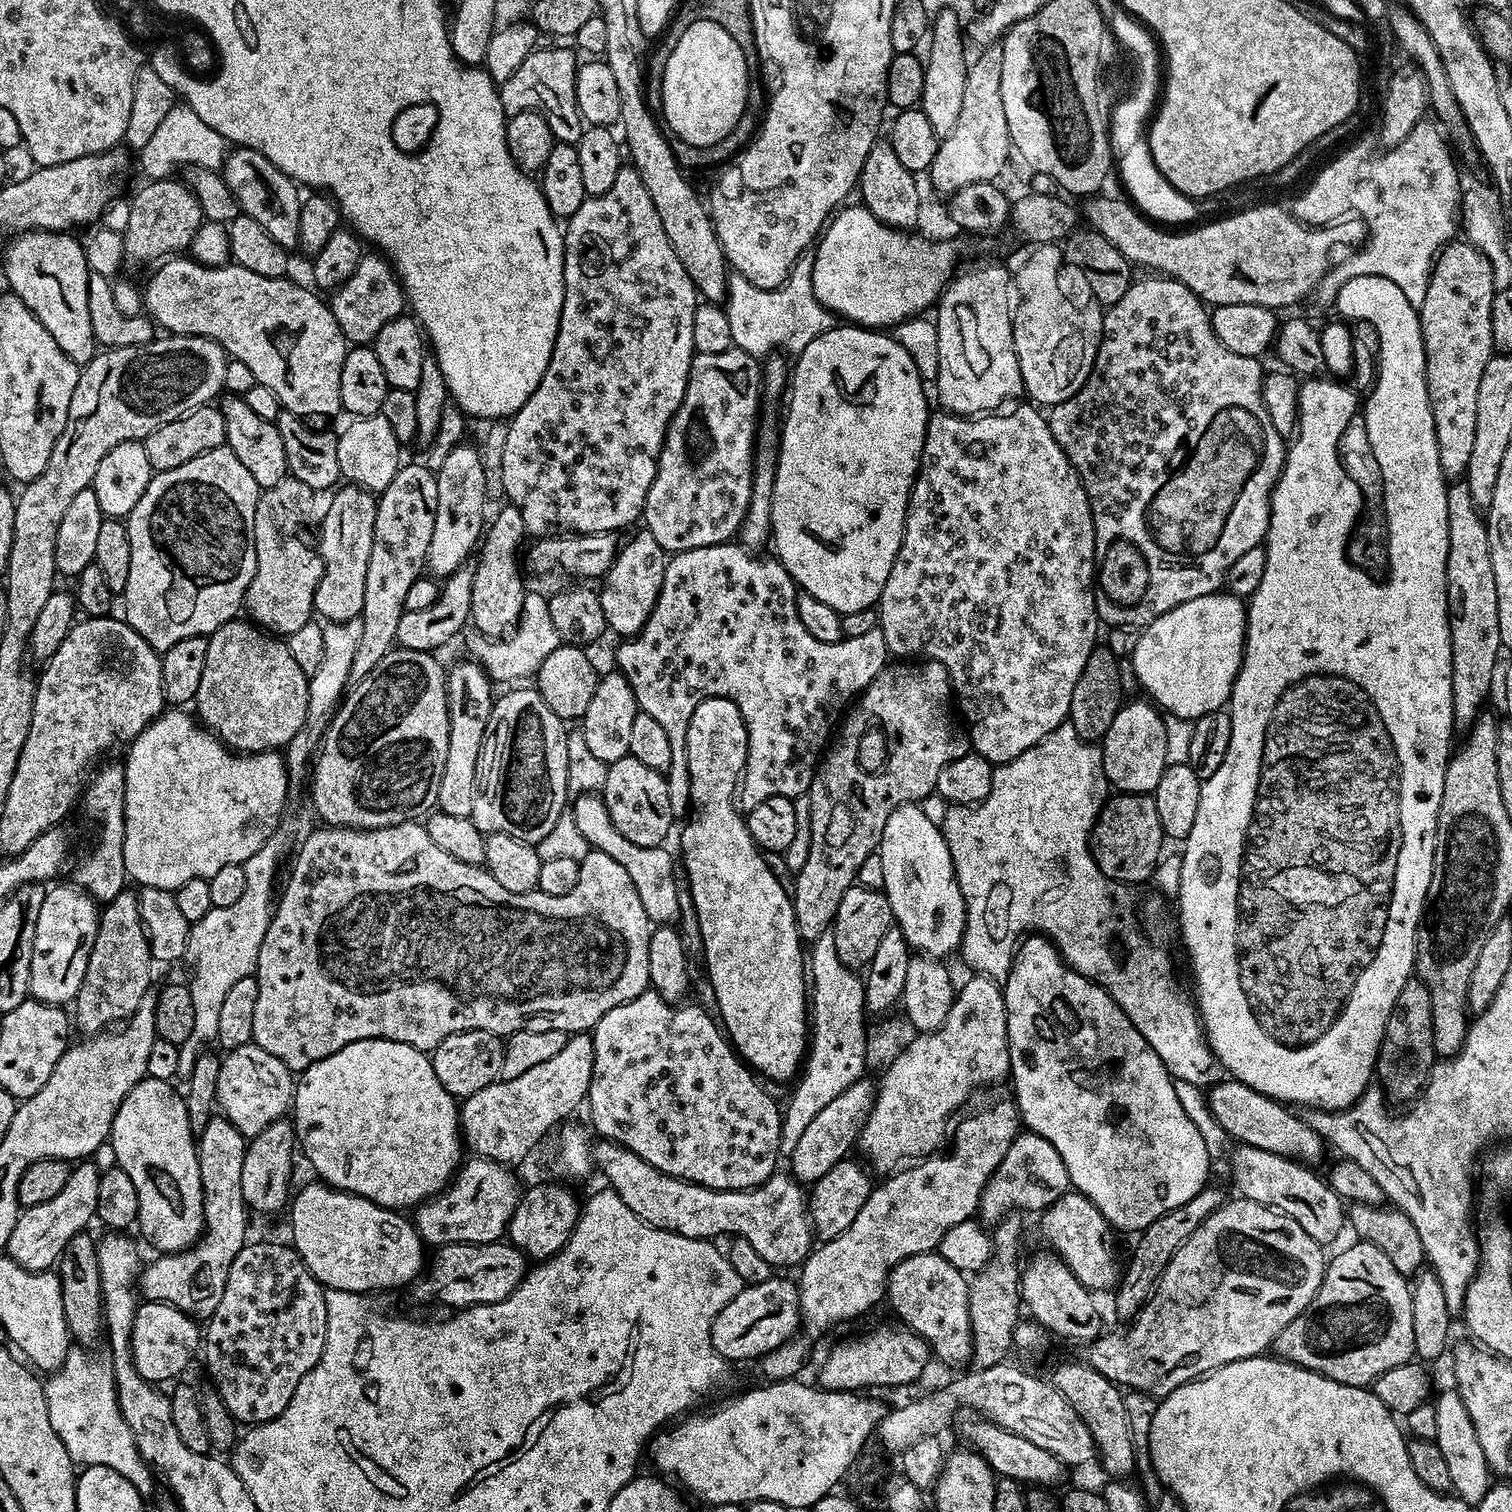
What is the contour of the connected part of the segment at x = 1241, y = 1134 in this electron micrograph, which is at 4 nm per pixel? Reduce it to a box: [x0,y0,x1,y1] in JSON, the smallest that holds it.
[1206,1078,1326,1166]

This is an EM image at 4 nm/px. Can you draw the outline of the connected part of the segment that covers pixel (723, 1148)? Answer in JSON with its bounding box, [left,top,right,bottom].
[586,990,781,1190]

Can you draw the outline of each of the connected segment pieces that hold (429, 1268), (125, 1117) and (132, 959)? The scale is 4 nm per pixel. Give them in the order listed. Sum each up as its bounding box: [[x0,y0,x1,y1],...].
[[410,1242,530,1310],[110,1080,204,1254],[74,887,154,1034]]

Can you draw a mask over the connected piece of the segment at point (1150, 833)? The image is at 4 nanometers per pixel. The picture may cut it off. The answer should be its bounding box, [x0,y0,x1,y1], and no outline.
[1092,792,1166,886]

